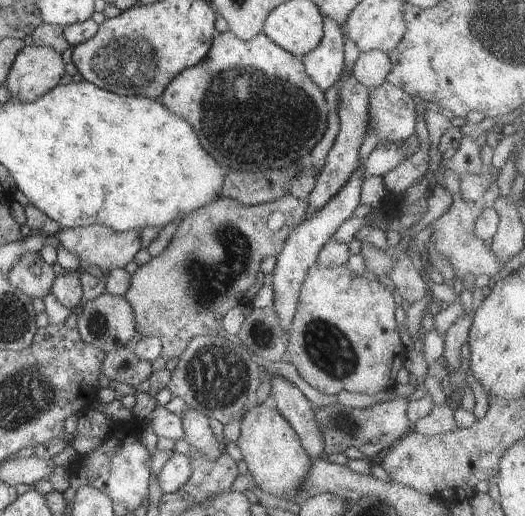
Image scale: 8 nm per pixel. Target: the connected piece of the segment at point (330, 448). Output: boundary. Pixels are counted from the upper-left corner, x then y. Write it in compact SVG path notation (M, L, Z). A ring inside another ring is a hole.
M400 396L393 401L375 404L365 404L353 400L330 406L313 406L313 419L325 442L324 456L341 453L344 450L348 451L353 446L366 454L368 459L375 454L380 454L381 451L387 451L395 442L412 430L412 424L407 417L408 402L409 398Z

